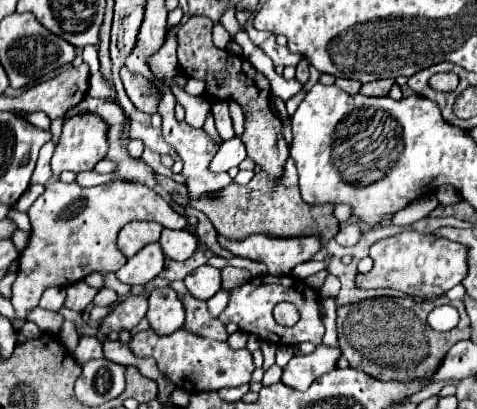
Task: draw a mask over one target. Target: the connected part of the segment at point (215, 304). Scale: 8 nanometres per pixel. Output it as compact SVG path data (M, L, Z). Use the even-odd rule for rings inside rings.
M216 293L214 297L208 299L208 311L210 311L214 317L218 317L218 315L224 311L226 305L228 305L228 293Z

